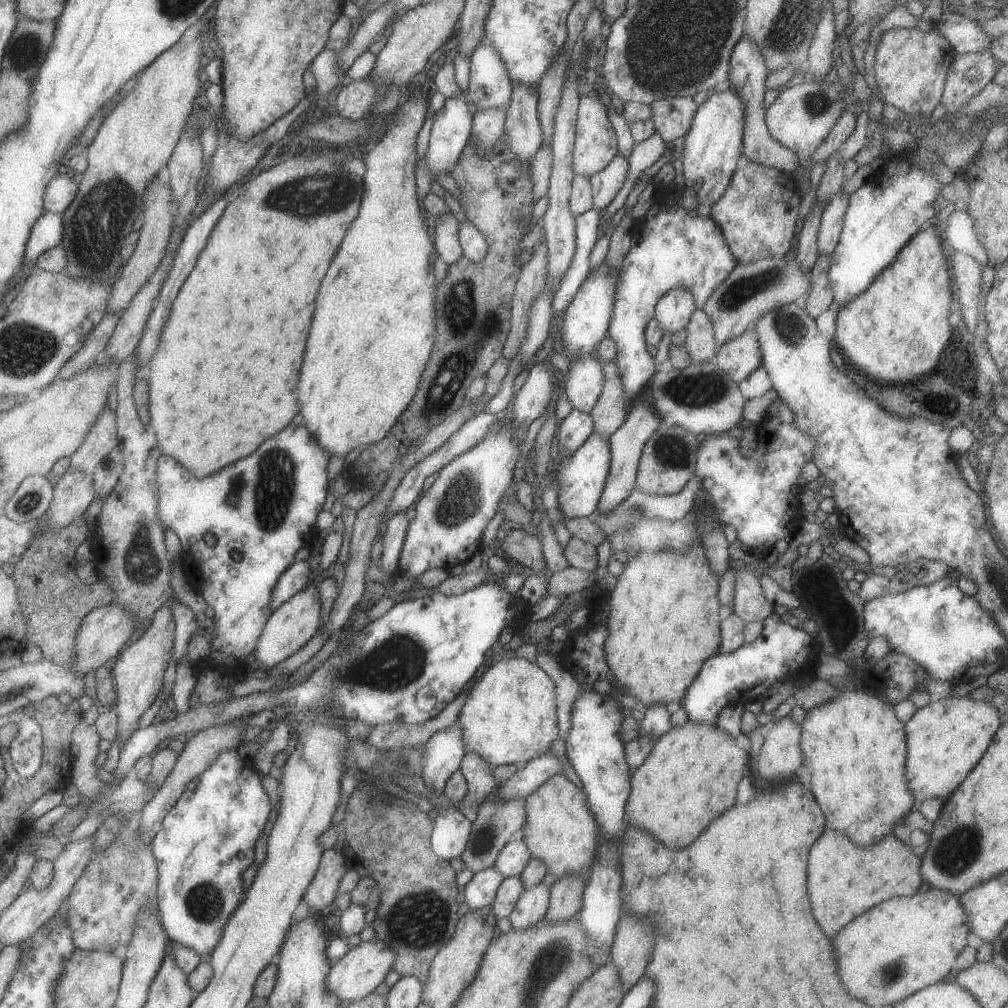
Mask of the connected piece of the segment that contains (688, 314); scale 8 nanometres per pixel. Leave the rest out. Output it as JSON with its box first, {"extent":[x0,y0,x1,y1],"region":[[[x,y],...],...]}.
{"extent":[655,288,696,335],"region":[[[672,288],[656,304],[655,320],[660,324],[663,332],[670,332],[673,335],[688,327],[696,310],[690,290]]]}

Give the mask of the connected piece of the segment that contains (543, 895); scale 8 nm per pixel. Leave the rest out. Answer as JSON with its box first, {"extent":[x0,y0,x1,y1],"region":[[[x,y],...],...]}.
{"extent":[509,882,550,930],"region":[[[544,882],[526,888],[516,904],[516,908],[509,915],[512,929],[526,930],[546,917],[549,910],[550,890]]]}

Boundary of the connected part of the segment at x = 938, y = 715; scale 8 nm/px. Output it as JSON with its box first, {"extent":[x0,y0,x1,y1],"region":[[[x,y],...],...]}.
{"extent":[905,696,1002,805],"region":[[[947,696],[916,710],[905,724],[907,780],[916,805],[926,798],[946,801],[974,770],[1002,726],[996,706],[984,700]]]}

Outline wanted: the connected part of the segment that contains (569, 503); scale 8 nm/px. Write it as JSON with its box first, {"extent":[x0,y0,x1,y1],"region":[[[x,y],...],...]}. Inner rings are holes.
{"extent":[556,432,611,519],"region":[[[593,432],[572,456],[564,458],[564,462],[559,462],[556,482],[558,482],[558,506],[563,515],[562,519],[592,517],[595,513],[610,473],[611,454],[608,439],[598,432]]]}

